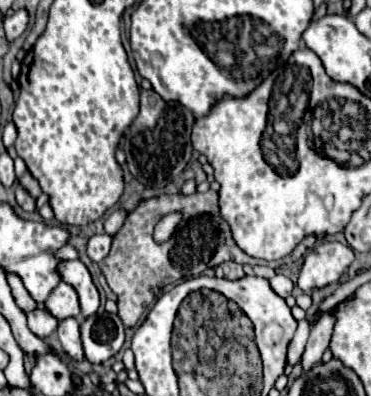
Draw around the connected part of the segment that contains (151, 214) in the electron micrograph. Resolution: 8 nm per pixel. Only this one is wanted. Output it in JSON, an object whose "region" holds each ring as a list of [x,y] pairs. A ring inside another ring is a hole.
{"region":[[[207,191],[207,193],[193,193],[193,195],[161,195],[143,201],[135,211],[131,211],[123,223],[123,227],[113,237],[111,253],[99,263],[111,291],[117,295],[119,305],[119,317],[125,327],[133,327],[149,303],[155,301],[157,293],[179,281],[179,279],[191,279],[199,277],[205,271],[211,271],[213,267],[235,261],[237,263],[249,263],[249,265],[263,265],[261,261],[249,257],[243,253],[233,237],[231,229],[225,223],[225,219],[219,213],[219,193]],[[167,213],[181,213],[183,221],[179,223],[175,237],[165,243],[155,243],[153,229],[161,217]]]}

